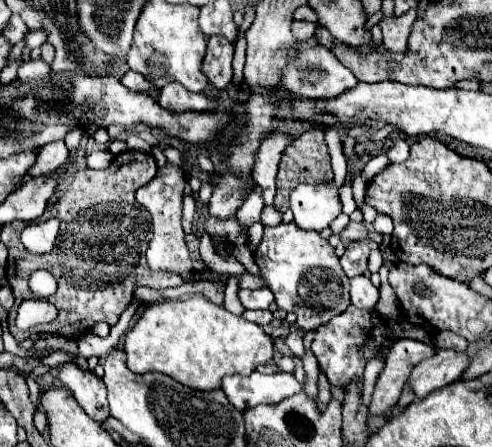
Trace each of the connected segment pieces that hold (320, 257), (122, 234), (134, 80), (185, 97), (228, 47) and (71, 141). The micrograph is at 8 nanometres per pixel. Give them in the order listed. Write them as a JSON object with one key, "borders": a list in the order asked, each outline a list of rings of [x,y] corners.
{"borders":[[[[293,221],[265,227],[255,261],[265,275],[267,287],[275,295],[275,303],[283,311],[303,313],[297,315],[297,327],[307,335],[311,329],[327,323],[349,307],[349,277],[339,265],[339,257],[329,239],[323,239],[317,231],[299,229]]],[[[141,151],[121,153],[107,169],[101,171],[79,171],[71,189],[57,201],[57,205],[49,205],[43,213],[43,219],[57,215],[61,221],[59,237],[51,253],[33,255],[23,247],[19,235],[25,221],[3,225],[1,241],[9,249],[7,269],[13,273],[9,275],[9,285],[15,295],[15,305],[9,311],[9,327],[17,341],[29,337],[29,333],[15,327],[15,317],[21,301],[33,299],[33,291],[27,285],[33,271],[45,269],[57,279],[57,293],[51,297],[51,303],[59,309],[59,317],[53,323],[35,329],[35,333],[51,333],[69,339],[81,337],[99,321],[115,325],[123,309],[129,305],[135,287],[151,287],[151,269],[145,263],[145,253],[135,253],[135,245],[149,245],[151,241],[149,225],[141,223],[141,215],[135,213],[135,191],[149,183],[155,173],[155,159]]],[[[135,71],[125,73],[123,79],[121,79],[121,83],[123,83],[127,89],[131,89],[131,91],[149,93],[149,95],[153,95],[153,99],[157,99],[157,95],[159,95],[159,89],[157,89],[151,81],[147,81],[141,73],[135,73]]],[[[167,83],[161,89],[159,103],[167,111],[177,111],[177,113],[209,111],[211,109],[211,101],[205,93],[191,93],[181,83]]],[[[213,35],[207,43],[207,55],[203,59],[201,71],[205,71],[205,77],[217,89],[225,89],[233,81],[233,67],[231,67],[233,53],[235,53],[233,43],[217,35]]],[[[79,127],[71,130],[71,133],[67,133],[67,137],[65,137],[65,145],[67,145],[67,149],[69,149],[69,157],[75,155],[75,151],[77,151],[77,147],[79,147],[79,141],[81,141],[83,133],[83,129]]]]}

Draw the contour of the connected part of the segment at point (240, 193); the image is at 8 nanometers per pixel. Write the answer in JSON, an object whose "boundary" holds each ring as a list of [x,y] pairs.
{"boundary":[[[219,175],[217,185],[209,201],[209,215],[219,219],[229,219],[243,205],[247,193],[247,179],[239,175]]]}

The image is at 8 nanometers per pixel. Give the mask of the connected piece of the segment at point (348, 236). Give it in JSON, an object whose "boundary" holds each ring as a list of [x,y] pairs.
{"boundary":[[[349,223],[343,233],[341,233],[341,239],[347,243],[347,241],[365,241],[369,239],[369,231],[363,223]]]}

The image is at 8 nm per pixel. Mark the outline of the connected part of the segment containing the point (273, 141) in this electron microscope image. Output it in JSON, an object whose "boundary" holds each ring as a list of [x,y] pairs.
{"boundary":[[[273,133],[259,147],[257,161],[255,161],[255,169],[253,169],[251,177],[263,189],[265,205],[273,205],[277,167],[279,167],[281,155],[283,155],[285,147],[289,145],[289,141],[291,141],[291,135],[289,133]]]}

